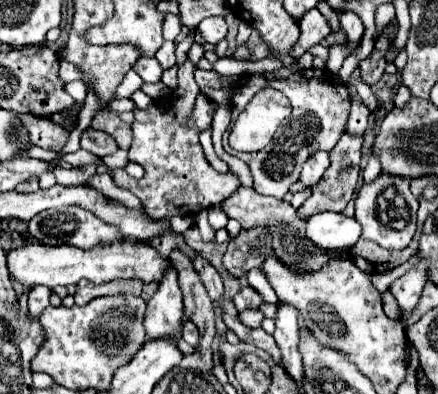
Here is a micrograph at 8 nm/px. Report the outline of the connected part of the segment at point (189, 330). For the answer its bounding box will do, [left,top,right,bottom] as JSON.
[183,322,199,346]

